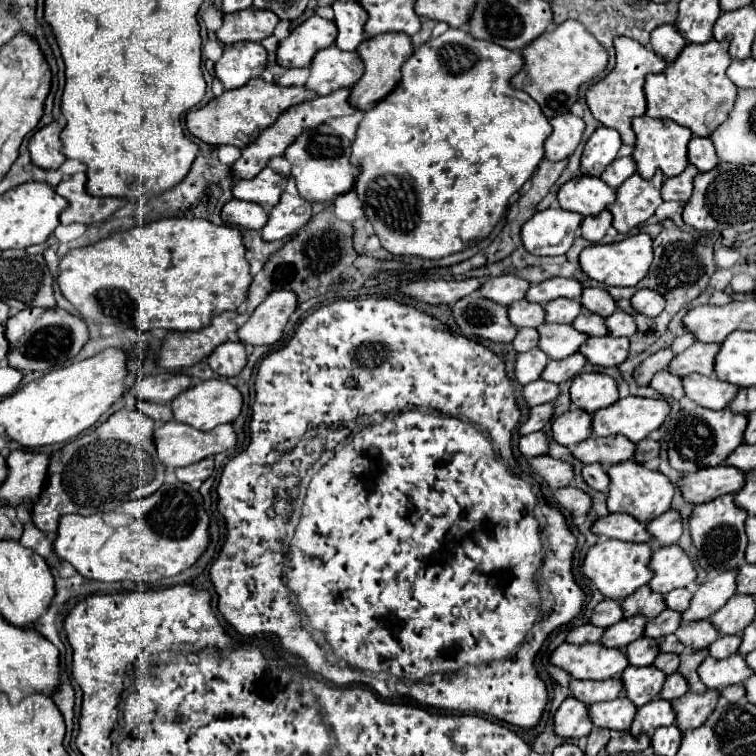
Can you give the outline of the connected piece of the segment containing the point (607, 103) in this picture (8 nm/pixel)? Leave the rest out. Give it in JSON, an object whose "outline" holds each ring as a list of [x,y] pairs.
{"outline":[[[617,37],[613,41],[615,45],[615,67],[609,75],[605,75],[603,79],[591,83],[587,87],[585,93],[585,101],[593,113],[593,117],[611,129],[617,129],[621,133],[621,139],[625,145],[633,145],[635,143],[635,133],[631,129],[631,119],[637,115],[645,113],[645,75],[647,73],[661,73],[667,63],[663,59],[659,59],[659,55],[655,55],[651,49],[643,47],[641,43],[627,39],[627,37]]]}

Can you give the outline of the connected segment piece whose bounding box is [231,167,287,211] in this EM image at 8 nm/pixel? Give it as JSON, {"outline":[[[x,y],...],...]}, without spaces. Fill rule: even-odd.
{"outline":[[[267,167],[253,179],[235,179],[231,191],[235,199],[255,202],[265,211],[269,211],[273,205],[277,205],[285,185],[287,185],[287,177]]]}

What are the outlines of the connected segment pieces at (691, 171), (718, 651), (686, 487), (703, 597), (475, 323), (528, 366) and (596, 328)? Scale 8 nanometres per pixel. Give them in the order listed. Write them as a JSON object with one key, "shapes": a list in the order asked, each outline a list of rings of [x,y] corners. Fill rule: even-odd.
{"shapes":[[[[687,165],[685,171],[673,179],[665,179],[663,187],[661,187],[661,199],[663,201],[689,201],[691,191],[693,191],[693,177],[699,171],[693,165]],[[673,197],[681,197],[681,199],[673,199]]],[[[725,635],[725,637],[715,639],[709,645],[709,655],[715,657],[715,659],[725,659],[729,655],[735,655],[739,651],[739,645],[741,645],[741,637],[737,637],[737,635]]],[[[717,465],[699,469],[679,481],[683,497],[695,505],[713,501],[715,497],[737,493],[745,485],[745,473],[731,465]]],[[[731,569],[703,583],[695,591],[695,597],[689,609],[683,611],[683,623],[697,621],[697,619],[709,619],[715,611],[719,611],[735,595],[735,589],[737,589],[735,577],[737,577],[737,569]]],[[[469,295],[451,305],[453,317],[465,337],[483,337],[497,343],[511,343],[517,327],[511,325],[507,307],[481,295]]],[[[537,347],[529,349],[527,353],[519,353],[517,355],[517,363],[515,363],[517,381],[521,385],[537,381],[541,377],[541,373],[543,373],[547,363],[549,363],[549,357],[543,351],[539,351]]],[[[583,309],[583,313],[573,321],[573,327],[581,333],[587,333],[587,335],[607,335],[607,325],[605,325],[605,319],[599,317],[597,313],[591,313],[587,309]]]]}

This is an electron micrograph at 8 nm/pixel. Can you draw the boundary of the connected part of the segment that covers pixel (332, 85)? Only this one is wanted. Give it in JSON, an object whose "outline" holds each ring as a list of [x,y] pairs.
{"outline":[[[327,47],[315,53],[309,69],[311,73],[305,85],[317,95],[329,95],[337,89],[355,85],[363,75],[363,61],[357,53]]]}

